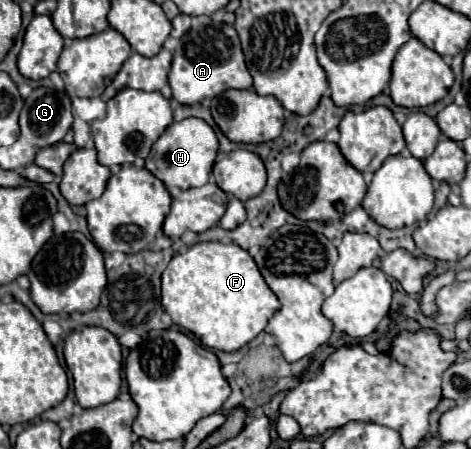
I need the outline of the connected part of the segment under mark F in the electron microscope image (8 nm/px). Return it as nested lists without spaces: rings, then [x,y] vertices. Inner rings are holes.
[[[220,241],[196,243],[186,253],[174,255],[161,276],[160,301],[164,311],[172,317],[174,325],[190,331],[196,339],[200,339],[202,345],[226,353],[234,353],[240,347],[248,345],[266,327],[268,319],[280,309],[278,297],[274,297],[266,281],[262,281],[262,275],[258,273],[258,267],[248,251],[238,247],[236,243]]]

